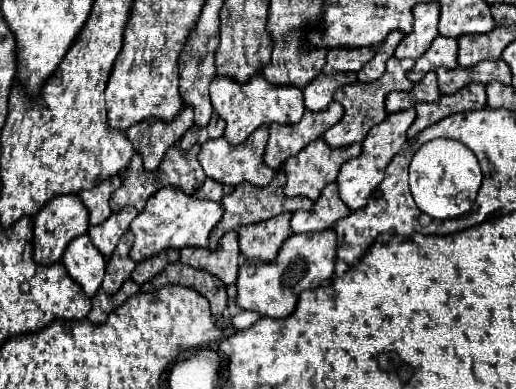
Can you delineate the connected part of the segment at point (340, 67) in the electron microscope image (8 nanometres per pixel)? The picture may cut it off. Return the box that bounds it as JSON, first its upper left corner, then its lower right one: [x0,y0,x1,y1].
[323,47,375,73]

